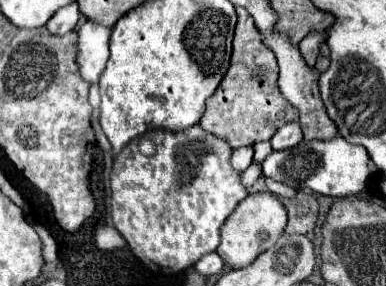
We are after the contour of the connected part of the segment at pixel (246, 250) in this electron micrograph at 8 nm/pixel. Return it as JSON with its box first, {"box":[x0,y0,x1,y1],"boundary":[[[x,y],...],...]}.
{"box":[218,193,286,269],"boundary":[[[252,193],[248,195],[224,221],[222,225],[222,243],[218,245],[218,255],[234,269],[250,265],[260,253],[270,249],[284,233],[286,227],[286,209],[270,193]]]}

